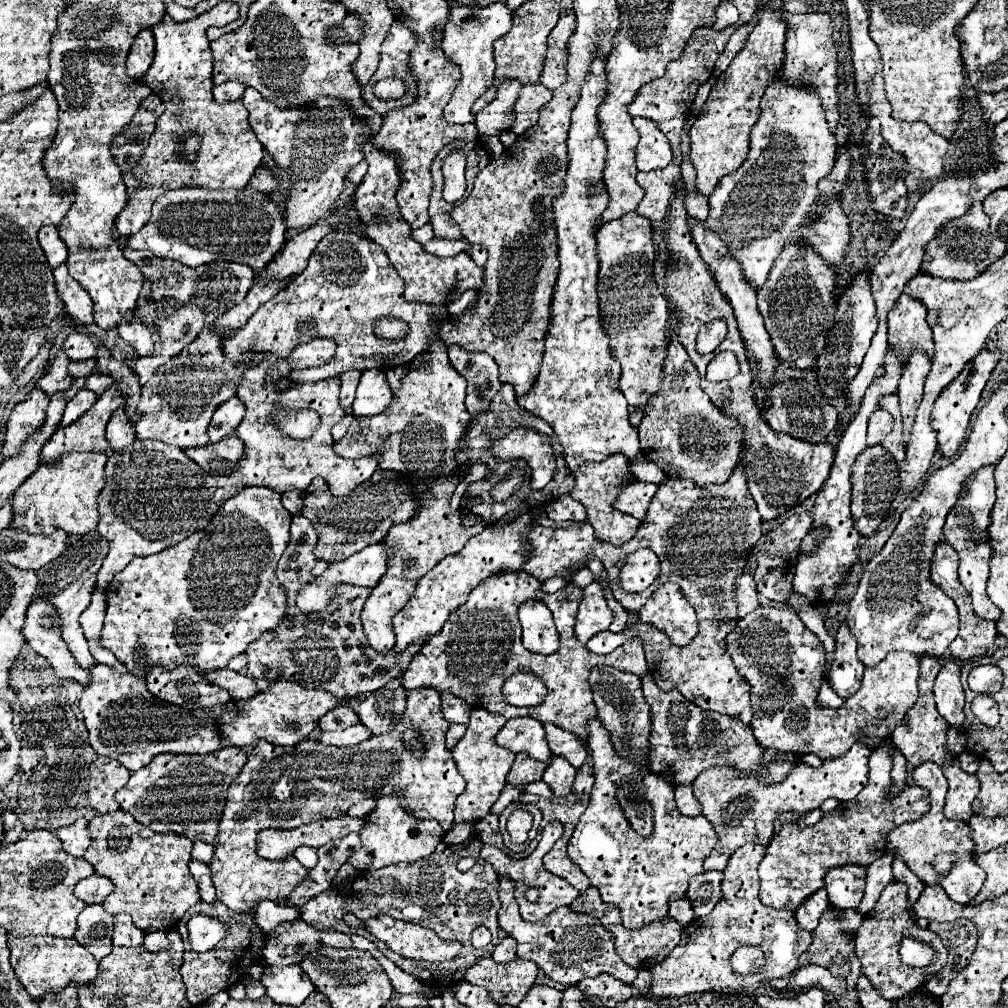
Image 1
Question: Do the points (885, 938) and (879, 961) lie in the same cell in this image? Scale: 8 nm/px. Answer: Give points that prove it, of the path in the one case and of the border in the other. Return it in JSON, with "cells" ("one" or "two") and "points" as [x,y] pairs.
{"cells":"one","points":[[881,950]]}

